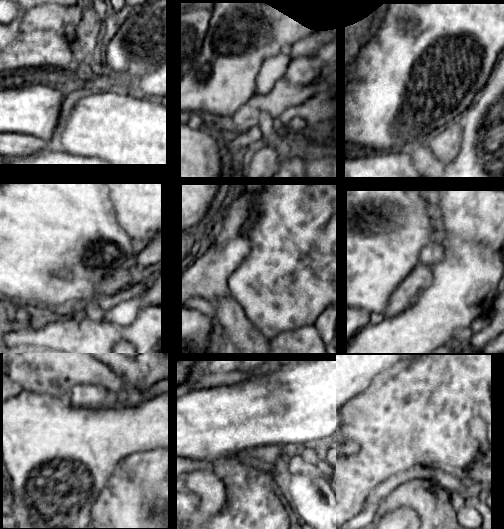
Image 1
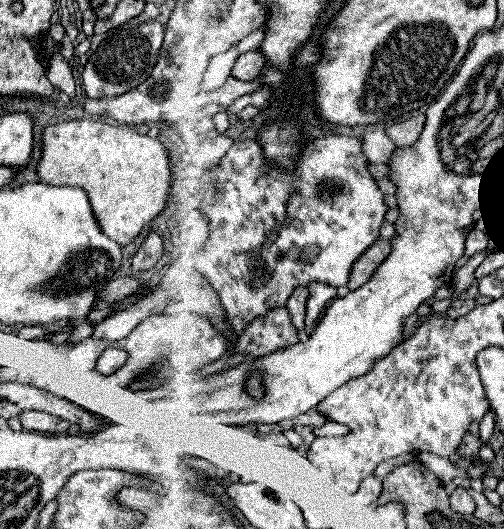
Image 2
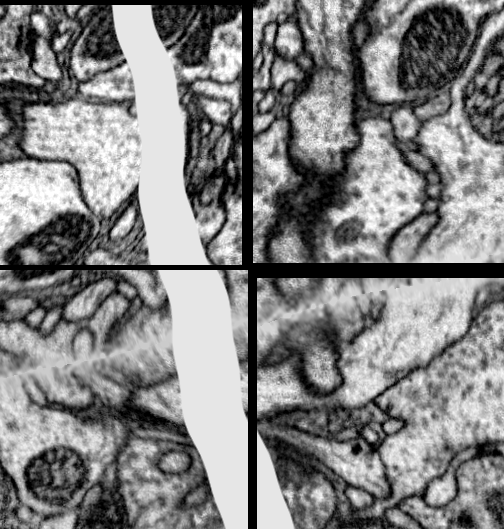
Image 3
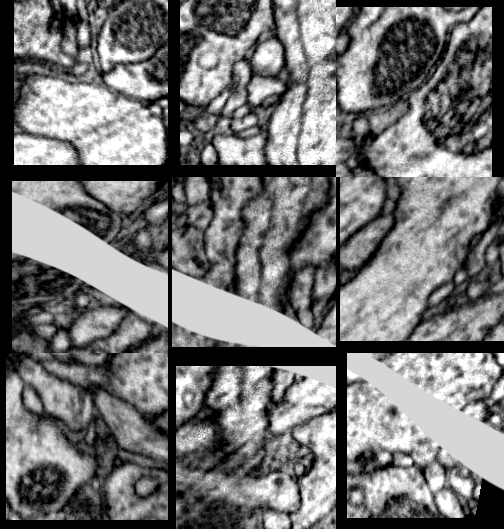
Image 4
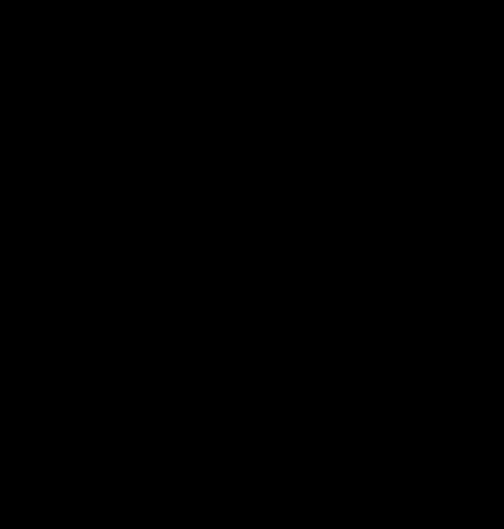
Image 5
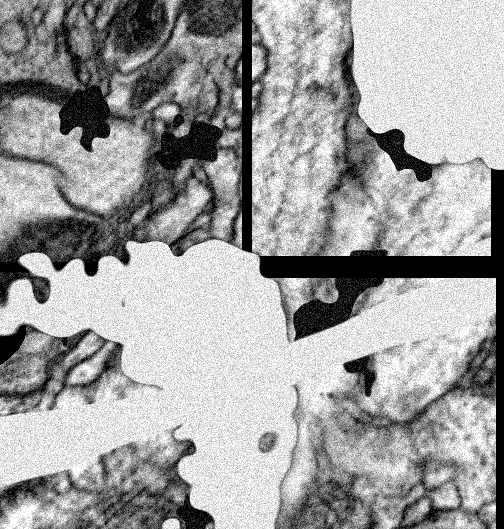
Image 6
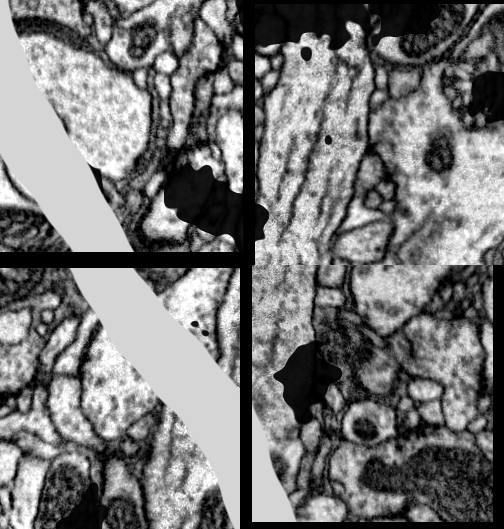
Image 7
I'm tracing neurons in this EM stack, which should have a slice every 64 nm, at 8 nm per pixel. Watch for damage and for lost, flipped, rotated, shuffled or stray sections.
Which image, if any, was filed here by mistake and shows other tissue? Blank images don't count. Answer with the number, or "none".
none

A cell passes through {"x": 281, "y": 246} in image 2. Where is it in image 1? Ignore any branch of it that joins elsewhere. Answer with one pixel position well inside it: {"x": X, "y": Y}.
{"x": 326, "y": 233}

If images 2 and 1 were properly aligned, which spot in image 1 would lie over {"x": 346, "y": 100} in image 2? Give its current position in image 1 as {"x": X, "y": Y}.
{"x": 387, "y": 117}

